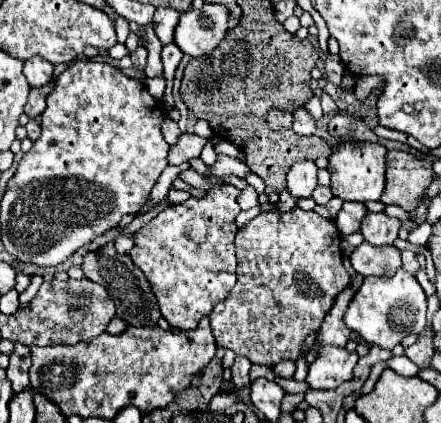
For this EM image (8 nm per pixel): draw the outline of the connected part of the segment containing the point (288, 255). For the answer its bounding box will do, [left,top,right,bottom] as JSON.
[209,208,351,368]

